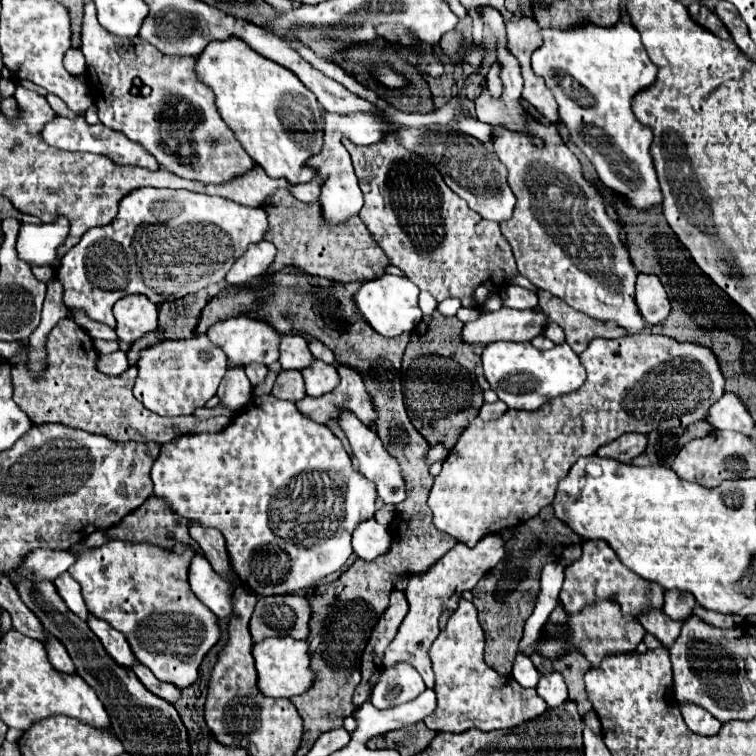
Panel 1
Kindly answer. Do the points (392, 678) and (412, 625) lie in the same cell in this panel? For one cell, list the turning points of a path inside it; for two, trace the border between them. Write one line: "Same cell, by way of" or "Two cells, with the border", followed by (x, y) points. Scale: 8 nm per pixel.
Two cells, with the border (383, 668), (390, 669), (393, 665), (408, 663), (421, 674), (426, 688)

